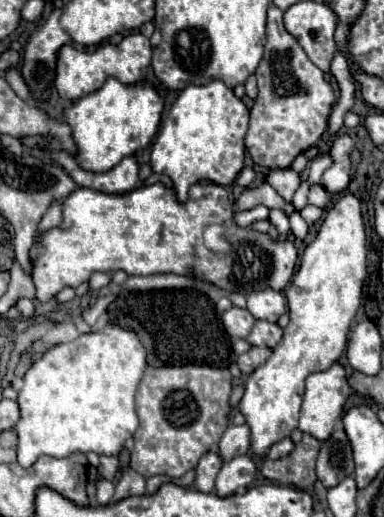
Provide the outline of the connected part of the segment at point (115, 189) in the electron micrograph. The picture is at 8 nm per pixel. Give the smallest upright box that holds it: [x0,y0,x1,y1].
[56,153,140,195]

